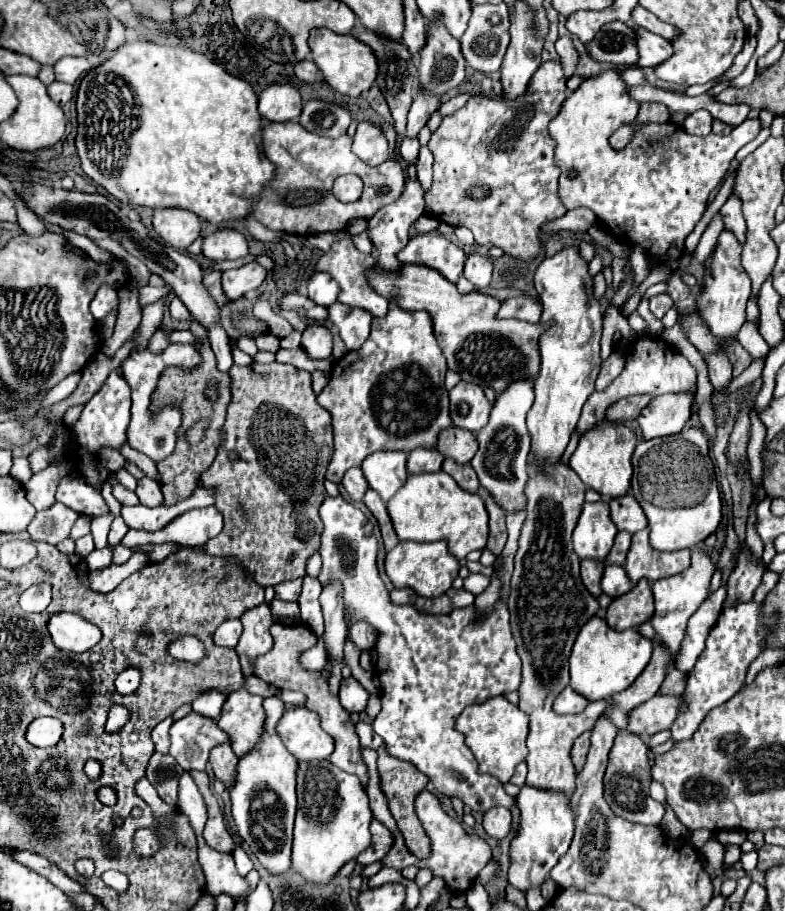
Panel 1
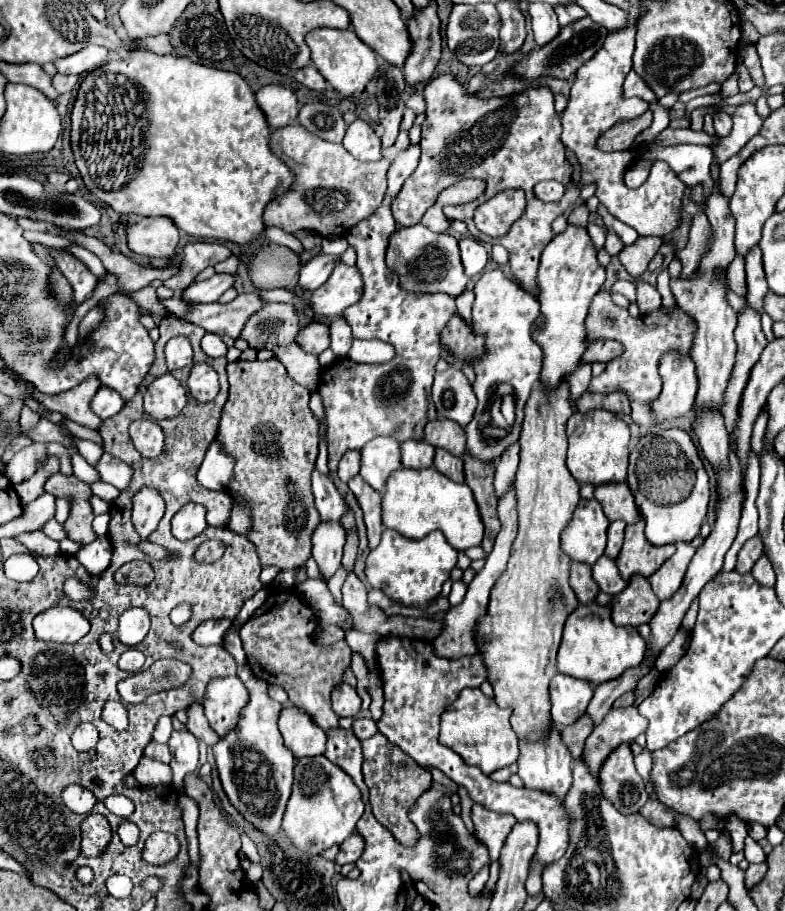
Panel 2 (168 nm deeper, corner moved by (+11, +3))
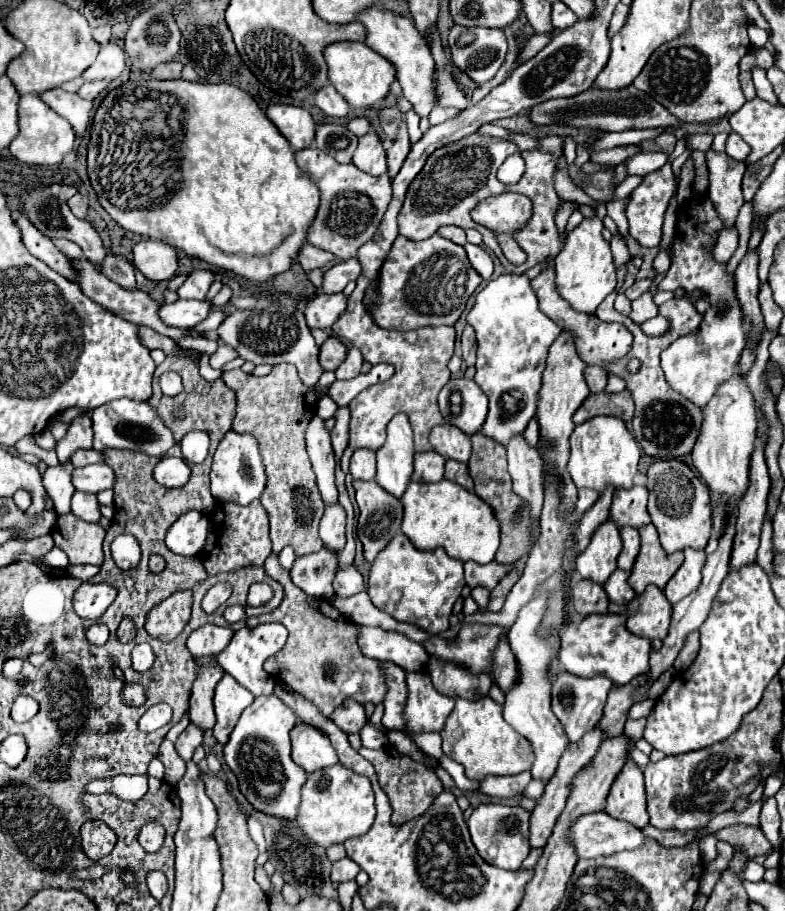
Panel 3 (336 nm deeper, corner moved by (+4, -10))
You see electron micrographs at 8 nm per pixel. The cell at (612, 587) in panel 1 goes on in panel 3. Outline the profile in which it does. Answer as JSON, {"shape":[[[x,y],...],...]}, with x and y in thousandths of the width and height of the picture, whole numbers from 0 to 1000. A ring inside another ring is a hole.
{"shape":[[[789,623],[776,632],[776,637],[771,639],[771,650],[773,650],[778,661],[799,663],[799,661],[804,661],[809,656],[809,650],[801,643],[799,634],[801,634],[801,628],[799,626],[789,626]]]}

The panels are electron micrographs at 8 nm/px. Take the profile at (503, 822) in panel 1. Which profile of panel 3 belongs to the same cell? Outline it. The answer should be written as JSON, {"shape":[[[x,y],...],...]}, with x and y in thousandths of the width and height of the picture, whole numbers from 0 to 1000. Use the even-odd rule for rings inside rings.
{"shape":[[[610,883],[603,894],[597,896],[595,900],[595,907],[597,907],[597,913],[600,913],[600,922],[610,935],[610,940],[625,948],[625,951],[633,951],[633,953],[643,953],[643,955],[661,955],[666,944],[671,942],[676,929],[671,926],[674,922],[674,896],[676,891],[664,887],[664,885],[646,885],[646,883]]]}

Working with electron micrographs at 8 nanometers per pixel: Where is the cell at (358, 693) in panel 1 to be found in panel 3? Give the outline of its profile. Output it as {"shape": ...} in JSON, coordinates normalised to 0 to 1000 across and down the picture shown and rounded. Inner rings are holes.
{"shape":[[[442,768],[437,771],[432,777],[427,777],[427,782],[419,786],[429,799],[434,799],[439,806],[450,806],[457,804],[465,795],[468,795],[468,786],[465,786],[465,777],[462,773],[457,773],[455,768]]]}

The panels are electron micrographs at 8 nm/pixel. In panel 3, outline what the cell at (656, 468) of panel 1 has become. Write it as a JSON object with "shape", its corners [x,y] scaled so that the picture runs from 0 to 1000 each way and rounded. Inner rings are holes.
{"shape":[[[842,505],[827,514],[827,566],[834,575],[847,606],[870,602],[896,604],[906,588],[906,542],[885,518],[868,505]]]}

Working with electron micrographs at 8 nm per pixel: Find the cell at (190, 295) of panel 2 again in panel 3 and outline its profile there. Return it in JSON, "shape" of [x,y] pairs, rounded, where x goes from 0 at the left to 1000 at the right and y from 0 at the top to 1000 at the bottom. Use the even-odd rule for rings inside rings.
{"shape":[[[225,329],[208,332],[203,338],[203,349],[218,360],[243,360],[264,349],[269,334],[264,329]]]}

